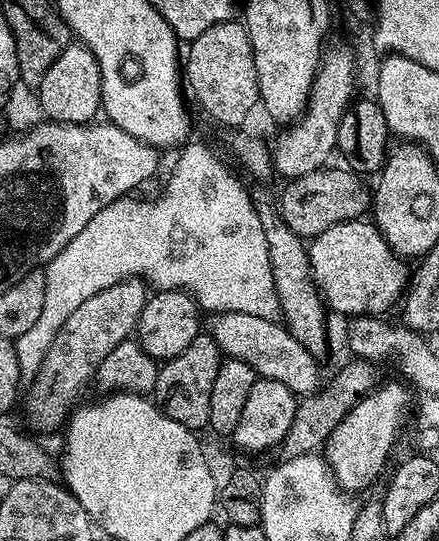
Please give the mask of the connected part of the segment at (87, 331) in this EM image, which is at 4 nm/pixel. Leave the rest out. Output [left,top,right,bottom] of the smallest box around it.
[25,278,149,429]

